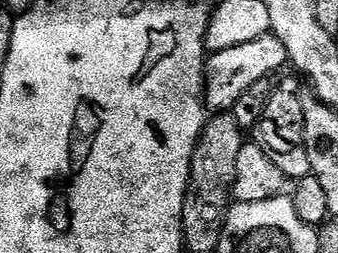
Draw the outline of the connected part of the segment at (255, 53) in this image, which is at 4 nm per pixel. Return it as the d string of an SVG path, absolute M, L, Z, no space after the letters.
M271 34L253 38L243 46L230 46L230 50L211 53L204 62L207 111L212 114L231 113L234 102L238 102L238 98L242 98L242 94L246 94L254 82L275 77L275 72L287 64L286 46L282 46L282 42L278 42L278 38Z

